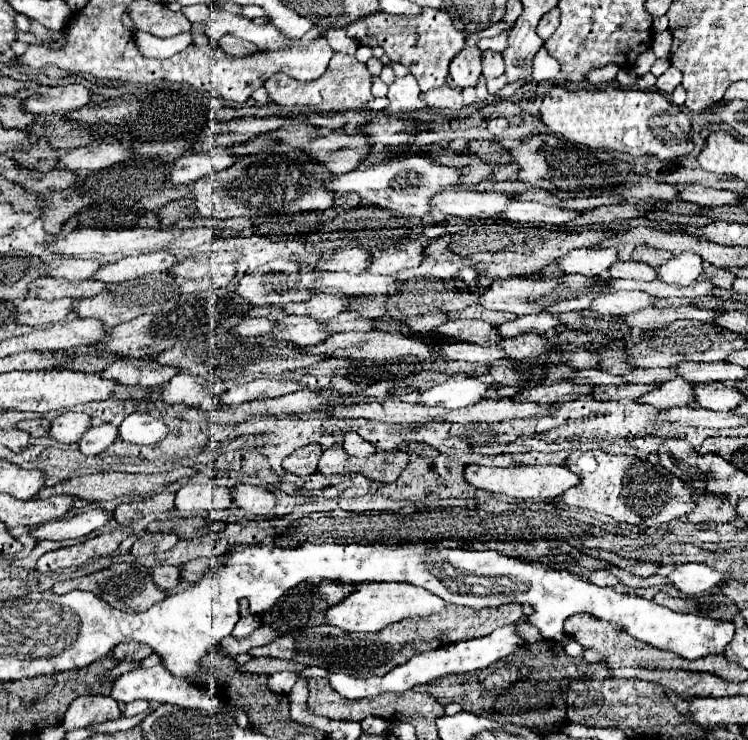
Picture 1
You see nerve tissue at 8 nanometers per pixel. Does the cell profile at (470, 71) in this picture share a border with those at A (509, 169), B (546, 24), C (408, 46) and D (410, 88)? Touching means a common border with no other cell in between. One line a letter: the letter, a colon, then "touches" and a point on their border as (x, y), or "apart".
A: apart
B: apart
C: touches (451, 60)
D: apart

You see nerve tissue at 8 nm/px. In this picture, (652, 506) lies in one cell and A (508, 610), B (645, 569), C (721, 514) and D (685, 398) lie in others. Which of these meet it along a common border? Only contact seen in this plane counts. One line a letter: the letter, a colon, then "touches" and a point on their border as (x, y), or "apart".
A: apart
B: apart
C: touches (695, 503)
D: apart

